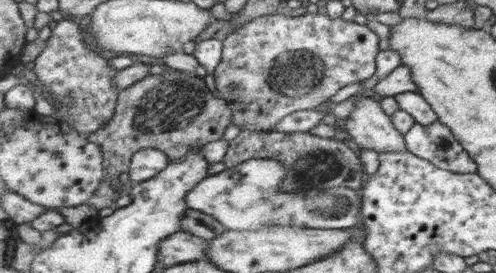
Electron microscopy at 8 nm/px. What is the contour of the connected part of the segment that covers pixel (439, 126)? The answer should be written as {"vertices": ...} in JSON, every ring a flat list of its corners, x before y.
{"vertices":[[440,120,433,126,416,123,404,136,409,151,430,160,439,168,461,174,478,172,477,162]]}

